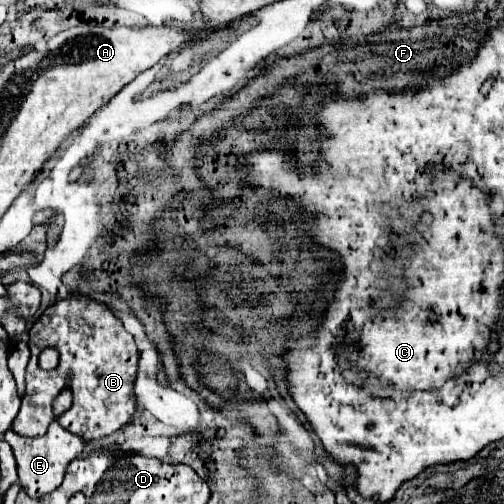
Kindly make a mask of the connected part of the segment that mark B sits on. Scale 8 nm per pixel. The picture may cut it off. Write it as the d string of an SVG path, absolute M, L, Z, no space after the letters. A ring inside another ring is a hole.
M72 296L44 310L28 336L30 362L26 366L26 390L22 396L22 408L12 422L12 430L24 436L46 434L54 420L52 400L62 388L72 390L74 402L72 408L58 418L58 422L72 434L82 434L86 442L106 438L130 422L136 410L134 380L140 354L132 334L124 330L112 310L86 296ZM44 348L56 348L60 352L60 364L50 372L38 366L38 354Z

